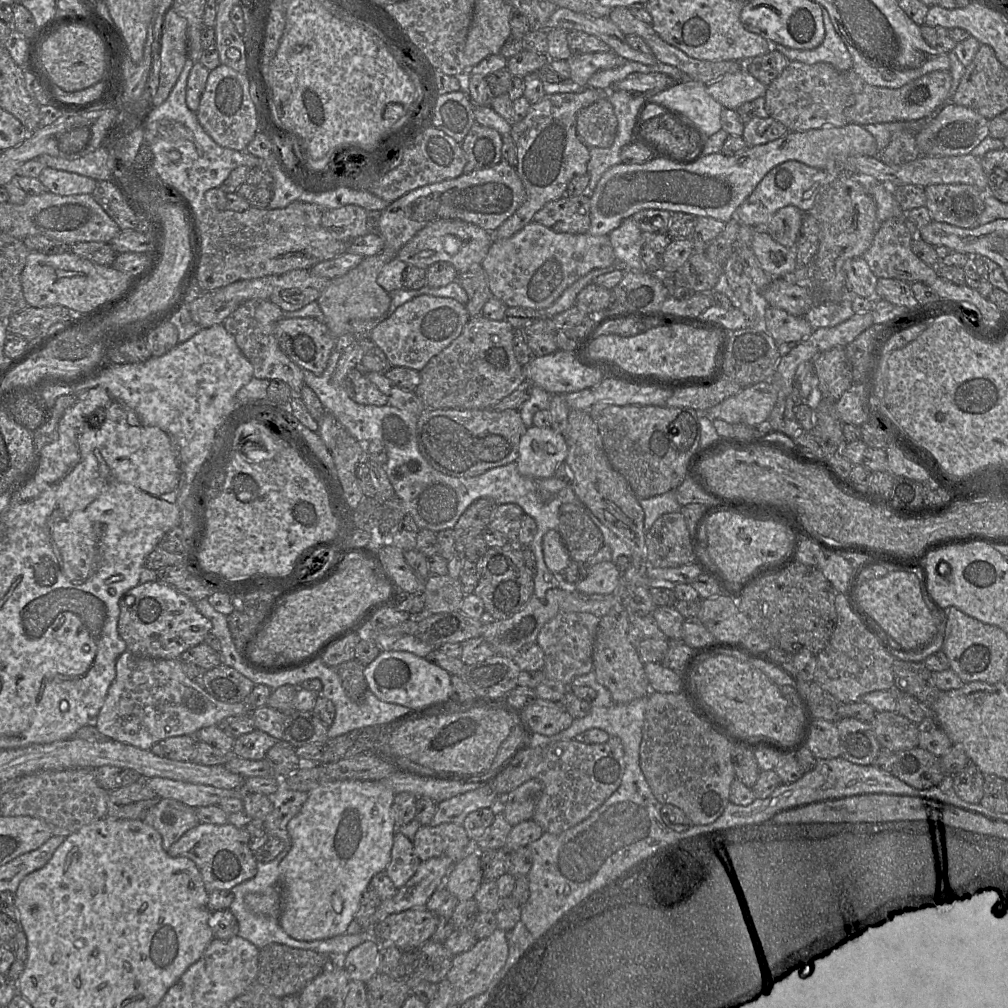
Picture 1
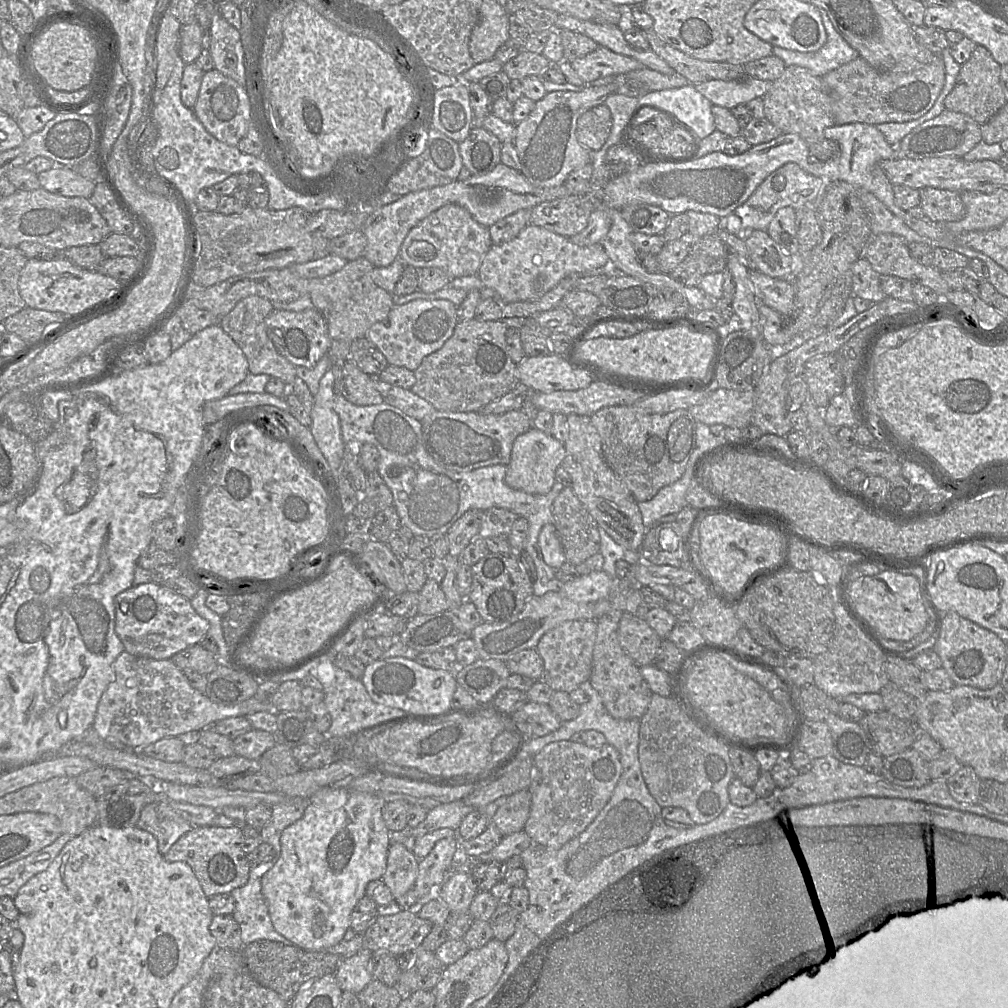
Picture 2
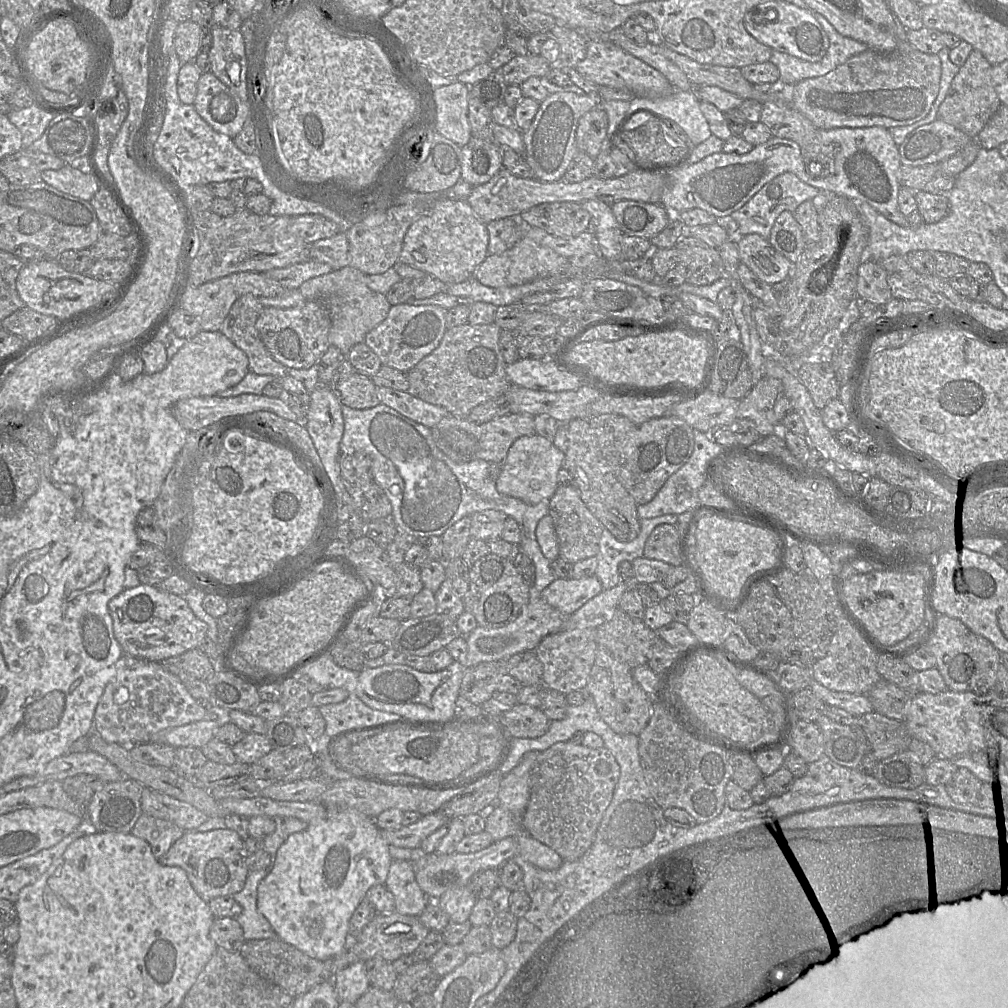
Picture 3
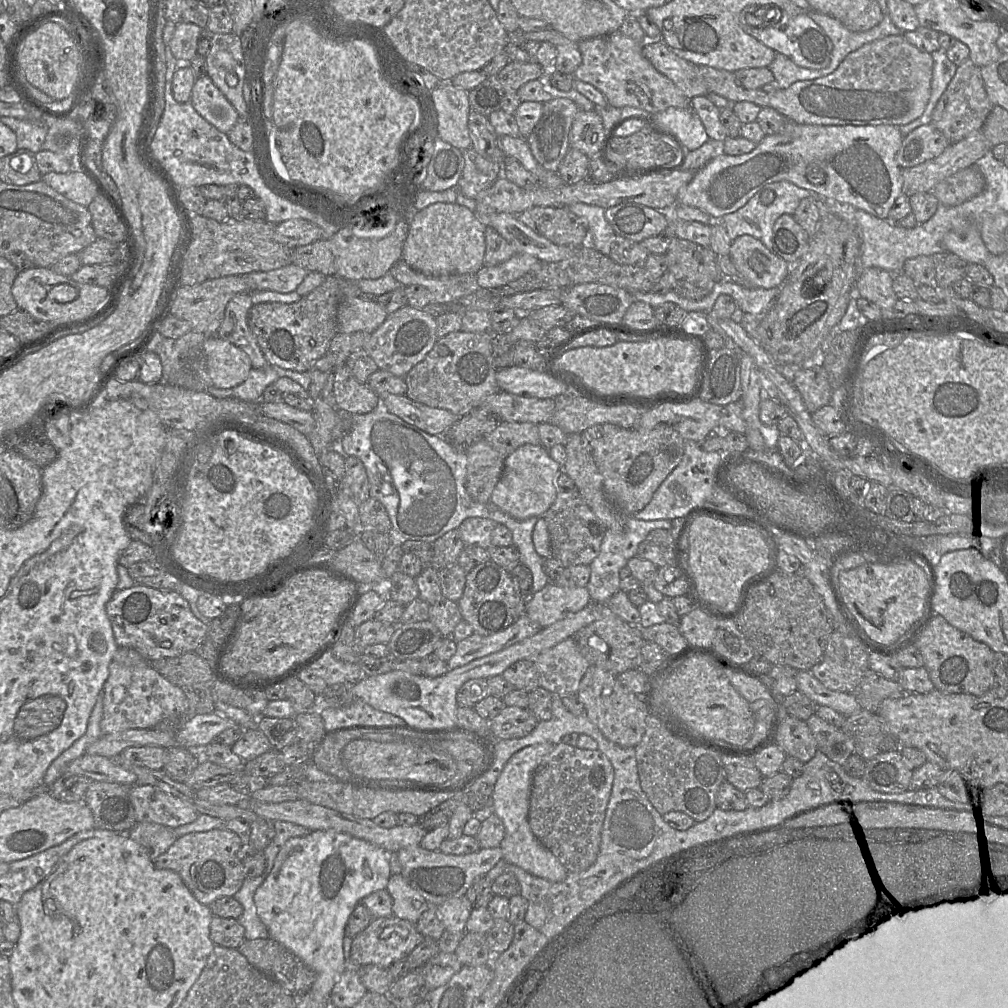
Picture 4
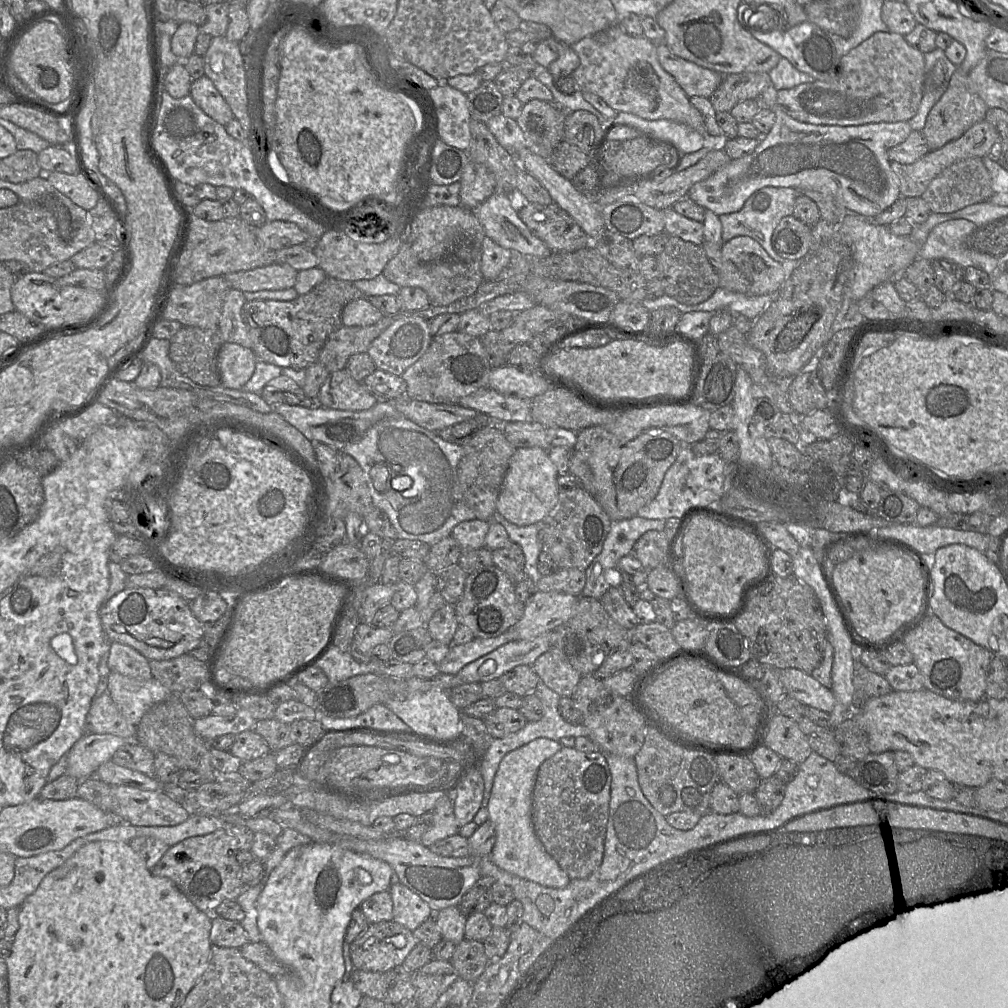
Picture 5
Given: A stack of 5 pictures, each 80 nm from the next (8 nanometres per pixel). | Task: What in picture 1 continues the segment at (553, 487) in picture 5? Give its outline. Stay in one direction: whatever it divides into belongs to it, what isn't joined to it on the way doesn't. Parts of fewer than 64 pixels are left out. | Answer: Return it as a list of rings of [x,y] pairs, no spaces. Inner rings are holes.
[[[550,427],[527,428],[519,442],[517,469],[523,476],[550,478],[568,455],[566,437]]]

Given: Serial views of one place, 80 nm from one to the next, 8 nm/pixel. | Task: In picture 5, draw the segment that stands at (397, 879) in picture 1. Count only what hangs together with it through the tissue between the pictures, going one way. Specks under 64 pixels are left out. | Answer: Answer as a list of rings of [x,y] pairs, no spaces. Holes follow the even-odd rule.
[[[401,882],[388,889],[393,901],[393,920],[414,931],[431,916],[431,907],[419,895]]]

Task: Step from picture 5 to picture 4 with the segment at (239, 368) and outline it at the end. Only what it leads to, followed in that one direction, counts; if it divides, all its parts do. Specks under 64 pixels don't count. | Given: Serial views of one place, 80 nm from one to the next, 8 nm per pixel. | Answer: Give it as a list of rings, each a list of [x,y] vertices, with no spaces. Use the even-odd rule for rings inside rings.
[[[212,335],[206,338],[202,346],[209,385],[229,389],[243,383],[250,370],[248,355],[237,346]]]

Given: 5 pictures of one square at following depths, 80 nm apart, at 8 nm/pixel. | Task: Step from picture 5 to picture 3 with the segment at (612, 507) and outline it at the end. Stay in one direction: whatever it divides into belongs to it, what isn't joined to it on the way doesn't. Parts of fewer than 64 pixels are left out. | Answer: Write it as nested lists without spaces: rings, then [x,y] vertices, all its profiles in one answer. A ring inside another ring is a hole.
[[[601,414],[588,421],[604,459],[637,505],[650,502],[666,480],[688,461],[693,451],[694,429],[673,415],[639,424],[616,414]]]

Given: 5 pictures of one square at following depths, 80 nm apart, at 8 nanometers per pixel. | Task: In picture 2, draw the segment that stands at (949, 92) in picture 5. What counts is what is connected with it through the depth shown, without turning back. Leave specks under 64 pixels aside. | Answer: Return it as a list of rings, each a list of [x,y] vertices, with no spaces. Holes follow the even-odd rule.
[[[977,45],[969,60],[961,66],[952,91],[944,100],[945,109],[965,114],[982,125],[1006,104],[1002,89],[1001,65],[984,46]]]

